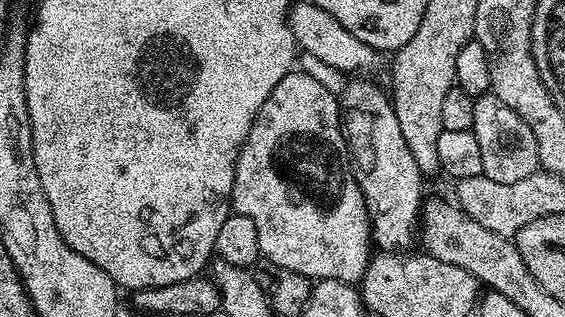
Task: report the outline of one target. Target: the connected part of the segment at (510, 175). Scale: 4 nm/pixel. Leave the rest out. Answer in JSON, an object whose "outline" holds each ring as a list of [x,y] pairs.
{"outline":[[[493,92],[485,93],[475,100],[475,123],[472,128],[475,140],[483,158],[481,176],[491,179],[500,185],[519,183],[519,179],[527,179],[527,175],[538,172],[539,147],[535,143],[535,135],[531,135],[531,127],[500,101]]]}

